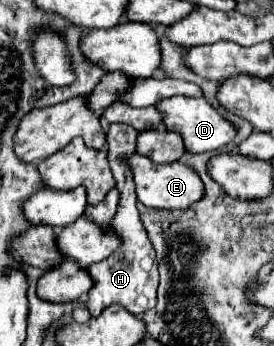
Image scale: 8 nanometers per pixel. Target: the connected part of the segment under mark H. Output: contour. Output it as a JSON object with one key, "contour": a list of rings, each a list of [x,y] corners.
{"contour":[[[113,123],[109,127],[109,133],[107,133],[109,165],[111,165],[113,177],[117,181],[117,189],[121,191],[121,201],[119,201],[117,215],[113,217],[113,221],[107,227],[117,237],[121,237],[123,245],[117,251],[113,251],[107,259],[103,259],[101,263],[95,263],[95,265],[87,267],[89,275],[95,279],[95,285],[87,295],[87,309],[93,317],[99,317],[101,311],[111,303],[123,305],[133,315],[143,315],[147,309],[153,309],[155,303],[157,303],[159,275],[157,275],[155,249],[153,249],[147,233],[143,229],[141,219],[139,219],[137,195],[135,195],[135,183],[133,183],[131,167],[127,167],[127,163],[123,163],[123,159],[127,159],[127,155],[137,153],[135,151],[135,135],[139,135],[139,131],[133,131],[133,127],[127,127],[125,123],[119,123],[119,125]]]}

